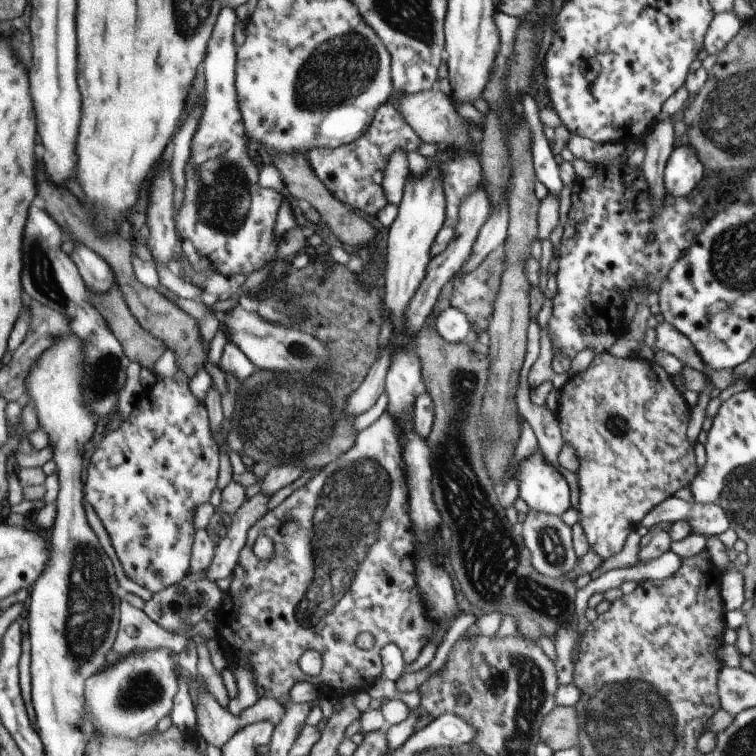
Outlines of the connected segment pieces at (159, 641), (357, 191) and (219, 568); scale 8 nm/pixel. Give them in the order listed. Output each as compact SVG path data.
M122 600L122 619L114 651L127 657L133 650L169 648L173 652L183 652L189 639L174 634L153 622L143 609L135 608L127 600Z
M387 101L387 104L378 108L374 122L358 140L333 149L314 148L307 151L307 161L314 176L336 200L349 206L352 211L375 217L377 210L381 210L388 202L382 190L387 160L395 150L417 152L421 142L391 102Z
M259 492L248 500L243 500L243 504L228 519L224 537L217 538L216 556L207 570L208 580L217 582L232 575L238 562L238 553L245 545L246 533L268 512L266 504L269 498Z

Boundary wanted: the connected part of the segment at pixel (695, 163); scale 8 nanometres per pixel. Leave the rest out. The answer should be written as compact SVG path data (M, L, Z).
M677 146L669 154L662 173L665 195L671 198L690 195L698 187L705 172L705 166L691 146Z

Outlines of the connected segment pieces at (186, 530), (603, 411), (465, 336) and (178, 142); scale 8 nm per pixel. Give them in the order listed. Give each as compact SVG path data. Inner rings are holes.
M178 367L173 377L159 379L152 389L152 400L155 406L145 413L137 412L137 408L135 408L135 412L130 413L129 418L122 422L117 431L111 431L102 438L91 456L85 473L86 501L90 503L106 530L125 575L137 585L149 590L152 594L162 592L165 588L173 586L173 584L179 584L183 578L189 575L191 552L193 551L198 533L198 530L195 530L195 512L197 512L197 508L201 504L210 503L214 491L217 489L217 480L219 480L219 460L221 459L221 454L219 453L219 443L215 440L214 430L211 427L210 413L204 401L198 400L193 396L193 392L189 388L189 380L189 374Z
M607 352L595 353L593 360L587 368L578 374L568 377L565 380L565 384L554 391L559 400L557 400L557 414L554 415L560 430L560 436L562 444L569 444L573 450L575 450L575 456L577 456L577 487L579 488L579 502L577 502L577 514L579 515L579 526L585 534L590 551L597 554L599 558L605 559L613 554L617 554L623 547L625 538L629 535L629 532L635 531L641 524L643 516L647 515L647 512L651 511L651 508L658 507L663 500L671 497L673 492L681 489L681 486L687 486L694 480L695 477L695 456L693 456L693 450L691 450L691 444L689 444L689 435L686 433L687 420L689 417L689 408L687 404L683 402L681 394L675 390L675 386L671 384L671 378L657 366L656 362L649 362L649 360L643 360L639 358L614 358Z
M456 307L441 310L434 321L439 337L449 344L463 343L468 340L473 328L467 321L466 314Z
M204 102L197 104L193 110L189 110L189 118L187 122L179 128L177 132L177 138L175 138L175 148L173 148L173 180L177 190L175 190L175 216L179 214L179 210L183 206L183 200L185 200L185 184L186 175L185 168L187 168L187 162L189 162L189 154L191 154L191 140L193 140L193 134L197 134L199 130L199 124L201 124L201 116L203 116Z

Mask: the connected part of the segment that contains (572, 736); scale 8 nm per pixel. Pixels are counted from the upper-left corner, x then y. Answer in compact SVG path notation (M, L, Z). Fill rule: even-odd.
M556 706L543 720L538 736L539 741L554 752L577 748L580 733L575 710L572 707Z

